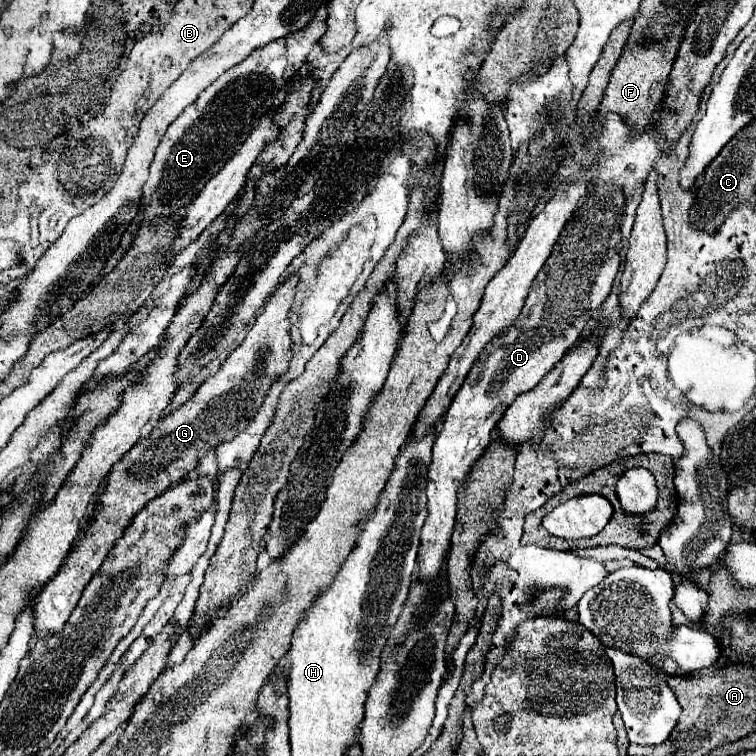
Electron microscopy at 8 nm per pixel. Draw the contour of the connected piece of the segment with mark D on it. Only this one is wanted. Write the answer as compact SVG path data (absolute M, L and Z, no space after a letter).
M603 185L581 197L571 219L565 223L545 267L535 277L517 321L495 339L481 355L463 387L457 391L443 427L433 445L433 459L427 473L427 519L421 529L417 553L417 579L431 583L441 577L441 569L451 549L459 487L471 475L473 465L491 443L491 431L501 421L505 409L517 395L533 389L547 371L567 353L587 329L587 323L607 299L619 269L621 215L625 197L619 187Z

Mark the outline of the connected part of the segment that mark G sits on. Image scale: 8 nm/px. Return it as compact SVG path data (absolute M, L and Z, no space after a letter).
M291 273L267 299L263 313L257 315L243 343L221 363L219 371L209 377L185 405L167 413L149 437L139 439L133 449L113 465L99 495L103 505L101 513L95 517L95 523L87 535L75 541L53 581L49 581L33 599L33 635L37 639L55 635L63 629L73 607L77 607L81 591L101 567L105 555L109 555L113 549L113 543L121 539L125 527L129 527L133 521L133 515L137 515L137 511L141 511L151 499L165 493L173 483L179 483L189 471L193 471L209 447L213 449L219 443L231 441L237 433L247 429L249 421L263 405L271 385L289 371L289 361L293 357L289 311L293 307L297 283L297 273Z

